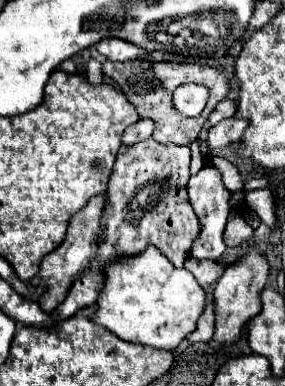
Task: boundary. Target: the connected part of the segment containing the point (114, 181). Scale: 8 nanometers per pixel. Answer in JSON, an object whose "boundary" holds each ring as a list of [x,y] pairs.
{"boundary":[[[152,138],[142,140],[138,144],[132,144],[132,146],[120,146],[112,176],[108,180],[106,208],[104,208],[104,214],[102,214],[104,236],[98,242],[98,252],[96,252],[94,260],[90,260],[88,268],[78,274],[78,280],[74,280],[74,284],[70,286],[70,292],[66,294],[66,300],[56,308],[56,316],[60,316],[60,320],[70,318],[76,310],[80,310],[84,306],[96,304],[96,300],[100,296],[100,290],[102,290],[102,284],[104,284],[104,268],[108,264],[112,264],[114,260],[118,260],[118,258],[136,256],[136,254],[144,252],[148,246],[156,246],[158,250],[162,250],[162,254],[176,268],[182,268],[184,260],[190,256],[190,248],[192,248],[194,240],[198,238],[198,234],[202,230],[200,220],[196,218],[196,214],[190,206],[190,200],[188,200],[188,190],[186,190],[188,178],[190,178],[190,148],[188,146],[158,144]]]}

